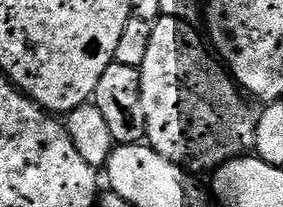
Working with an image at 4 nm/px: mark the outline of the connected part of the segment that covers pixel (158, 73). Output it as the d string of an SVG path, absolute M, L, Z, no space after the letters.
M160 16L153 22L151 44L140 67L143 115L147 115L145 135L152 149L177 165L202 165L212 170L218 165L224 165L226 161L248 154L256 146L257 123L255 113L245 106L246 98L237 82L211 52L202 34L197 34L193 28L190 22L180 21L178 17Z

